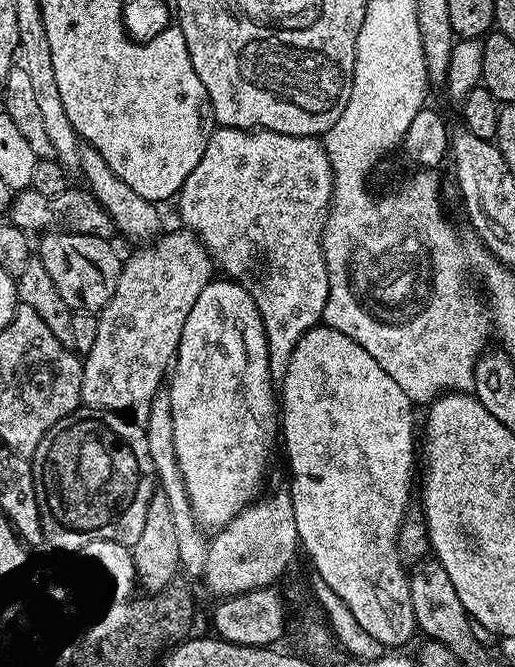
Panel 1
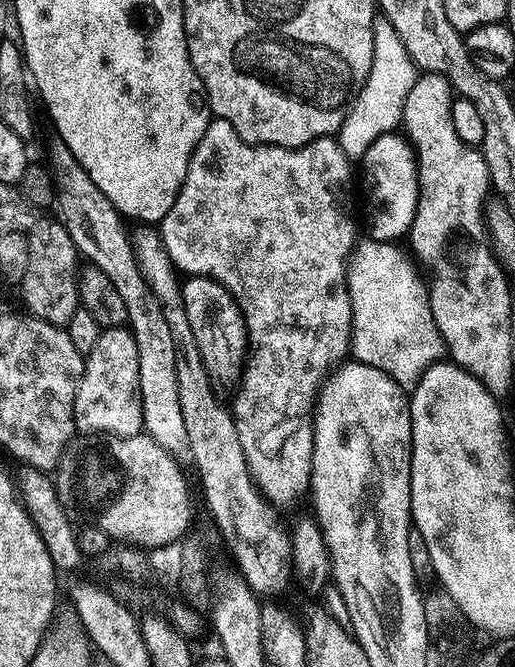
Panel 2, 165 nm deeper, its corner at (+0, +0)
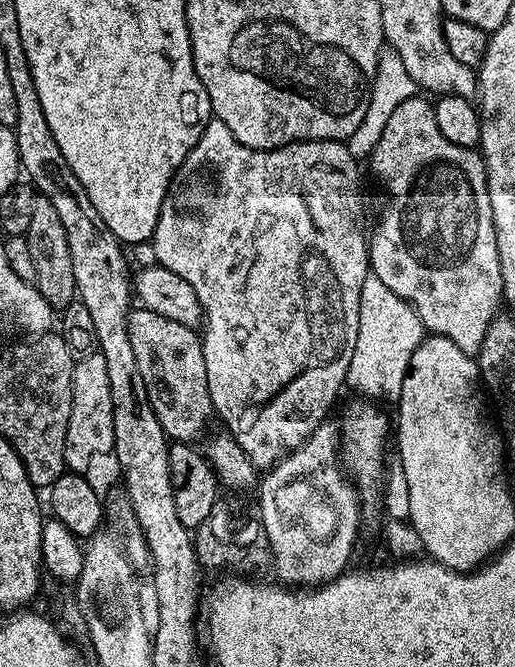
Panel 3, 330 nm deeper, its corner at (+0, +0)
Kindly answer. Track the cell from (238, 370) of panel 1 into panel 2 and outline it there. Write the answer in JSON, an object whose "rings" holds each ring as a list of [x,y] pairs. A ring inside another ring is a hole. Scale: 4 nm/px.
{"rings":[[[193,276],[183,281],[186,318],[194,329],[194,342],[202,354],[202,362],[213,381],[235,385],[242,375],[249,347],[248,329],[244,326],[244,313],[235,300],[216,280],[206,276]]]}

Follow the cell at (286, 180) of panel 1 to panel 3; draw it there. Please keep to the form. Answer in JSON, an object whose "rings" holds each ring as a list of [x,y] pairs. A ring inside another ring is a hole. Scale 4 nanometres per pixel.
{"rings":[[[213,118],[213,119],[211,119],[211,120],[209,120],[209,121],[208,121],[208,125],[207,125],[207,126],[206,126],[206,130],[202,130],[202,138],[198,138],[198,142],[197,142],[197,143],[196,143],[196,145],[195,145],[195,146],[194,146],[194,150],[190,150],[190,154],[189,154],[189,155],[188,155],[188,156],[187,156],[187,157],[186,157],[186,159],[185,159],[185,160],[184,160],[184,161],[183,161],[183,162],[182,162],[182,166],[181,166],[181,167],[180,167],[180,168],[179,168],[179,169],[178,169],[178,170],[177,170],[177,172],[176,172],[176,177],[174,177],[174,178],[173,178],[173,180],[172,180],[172,184],[171,184],[171,185],[170,185],[170,187],[168,187],[168,193],[167,193],[167,194],[166,194],[166,198],[165,198],[165,199],[164,199],[164,201],[163,201],[163,202],[162,202],[162,210],[161,210],[161,211],[160,211],[160,213],[159,213],[159,214],[158,214],[158,222],[157,222],[157,223],[156,223],[156,232],[155,232],[155,234],[153,234],[153,236],[152,236],[152,239],[151,239],[151,241],[150,241],[150,248],[153,248],[153,250],[154,250],[154,251],[156,251],[156,260],[155,260],[155,263],[156,263],[156,264],[157,264],[157,265],[159,265],[159,267],[162,267],[162,268],[165,268],[165,269],[166,269],[166,270],[174,270],[174,274],[178,274],[178,278],[186,278],[186,282],[190,282],[190,286],[194,286],[194,294],[198,294],[198,302],[199,302],[199,303],[200,303],[200,310],[201,310],[201,313],[202,313],[202,339],[203,339],[203,341],[204,341],[204,357],[205,357],[205,358],[206,358],[206,382],[207,382],[207,383],[208,383],[208,397],[210,397],[210,398],[211,398],[211,399],[212,399],[212,410],[213,410],[213,413],[215,413],[215,415],[216,415],[216,416],[217,416],[217,417],[218,417],[218,420],[219,420],[219,416],[220,416],[220,420],[221,420],[221,422],[222,422],[222,423],[224,423],[224,424],[225,424],[225,426],[226,426],[226,427],[228,427],[228,428],[225,428],[225,429],[226,429],[226,432],[227,432],[227,435],[230,435],[230,436],[233,436],[233,437],[234,437],[234,439],[235,439],[235,440],[236,440],[236,441],[237,441],[237,442],[238,442],[238,446],[242,446],[242,450],[243,450],[243,451],[244,451],[244,453],[245,453],[245,454],[246,454],[246,458],[250,458],[250,462],[251,462],[251,463],[252,463],[252,465],[253,465],[253,466],[255,466],[255,468],[257,468],[257,469],[258,469],[258,470],[267,470],[267,469],[269,469],[269,468],[272,468],[272,467],[274,467],[274,466],[275,466],[275,464],[277,464],[277,463],[278,463],[278,461],[279,461],[279,460],[283,460],[283,459],[284,459],[284,457],[286,457],[286,456],[289,456],[289,454],[290,454],[290,453],[292,453],[292,452],[294,452],[294,451],[296,451],[296,449],[297,449],[297,448],[300,448],[300,447],[301,447],[301,446],[303,446],[303,445],[304,445],[304,443],[305,443],[305,442],[307,442],[307,440],[308,440],[308,439],[309,439],[309,438],[310,438],[310,434],[311,434],[311,433],[312,433],[312,431],[314,431],[314,429],[315,429],[315,428],[316,428],[316,427],[318,427],[318,426],[319,426],[319,424],[323,424],[323,423],[325,423],[325,421],[327,421],[327,420],[328,420],[328,419],[329,419],[329,416],[328,416],[328,411],[330,411],[330,410],[331,410],[331,408],[332,408],[332,403],[334,403],[334,402],[335,402],[335,400],[336,400],[336,394],[337,394],[337,392],[338,392],[338,390],[339,390],[339,388],[340,388],[340,387],[341,387],[341,388],[342,388],[342,389],[343,389],[343,388],[344,388],[344,387],[345,387],[345,384],[346,384],[346,381],[347,381],[347,378],[348,378],[348,371],[349,371],[349,370],[350,370],[350,362],[351,362],[351,361],[352,361],[352,359],[353,359],[353,358],[354,358],[354,346],[355,346],[355,345],[356,345],[356,343],[357,343],[357,342],[358,342],[358,306],[359,306],[359,305],[360,305],[360,299],[361,299],[361,298],[362,298],[362,282],[363,282],[363,281],[364,281],[364,279],[365,279],[365,278],[367,278],[367,276],[368,276],[368,275],[370,275],[370,265],[369,265],[369,262],[368,262],[368,246],[369,246],[369,243],[370,243],[370,240],[369,240],[369,237],[368,237],[368,236],[367,236],[367,235],[366,235],[366,228],[365,228],[365,232],[364,232],[364,196],[363,196],[363,194],[362,194],[362,193],[360,193],[360,172],[359,172],[359,170],[358,170],[358,169],[356,169],[356,164],[358,164],[358,160],[357,160],[357,157],[354,157],[354,156],[352,156],[352,155],[351,155],[351,154],[350,154],[350,153],[349,153],[349,152],[348,152],[348,145],[347,145],[347,143],[344,143],[344,142],[341,142],[341,141],[338,141],[338,140],[305,140],[305,141],[303,141],[303,142],[297,142],[297,143],[294,143],[294,144],[287,144],[287,146],[285,146],[285,147],[284,147],[284,148],[269,148],[269,149],[267,149],[267,150],[257,150],[257,149],[254,149],[254,148],[248,148],[248,147],[247,147],[247,146],[245,146],[245,144],[243,144],[243,143],[242,143],[242,142],[238,142],[238,138],[234,138],[234,134],[230,134],[230,126],[226,126],[226,125],[225,125],[225,124],[224,124],[224,123],[223,123],[223,122],[221,122],[221,121],[220,121],[220,120],[218,120],[218,119],[215,119],[215,118]]]}

